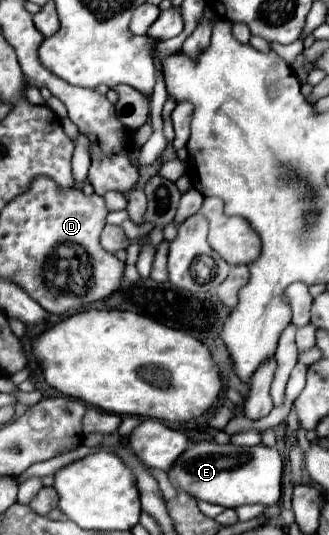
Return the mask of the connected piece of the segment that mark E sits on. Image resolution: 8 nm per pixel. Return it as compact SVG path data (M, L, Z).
M215 442L191 444L169 470L173 484L181 486L199 500L219 504L223 508L239 508L243 504L277 504L281 498L281 474L283 458L275 448L263 444L251 448L233 444L221 446Z

